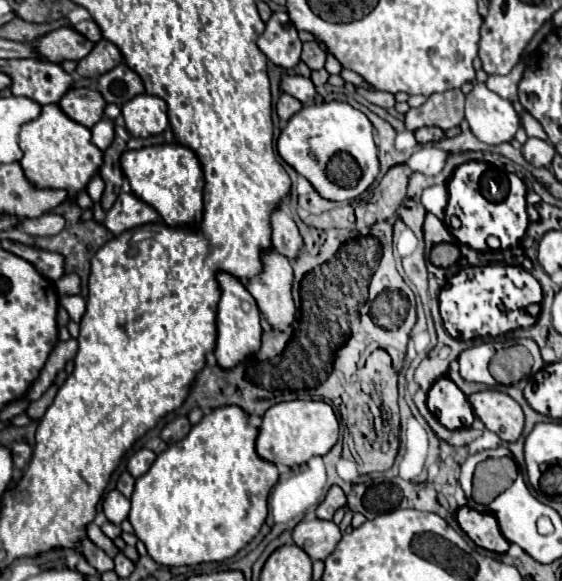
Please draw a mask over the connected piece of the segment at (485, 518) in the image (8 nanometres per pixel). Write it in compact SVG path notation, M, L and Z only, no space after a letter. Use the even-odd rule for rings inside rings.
M463 506L457 510L457 522L459 522L461 530L465 530L465 534L479 548L485 548L485 550L497 552L497 554L505 554L509 550L509 542L507 542L507 538L503 538L499 524L495 522L495 518L491 514L487 514L487 512L483 514L469 506Z

